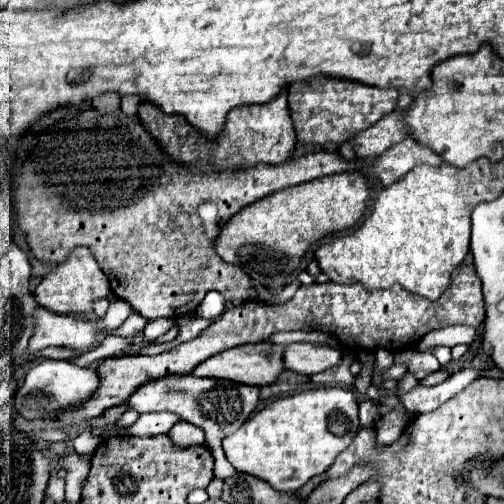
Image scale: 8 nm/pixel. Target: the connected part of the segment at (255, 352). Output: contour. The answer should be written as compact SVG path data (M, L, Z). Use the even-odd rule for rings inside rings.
M272 342L236 346L236 348L224 350L216 356L208 358L206 362L198 364L192 374L196 374L198 378L224 378L224 380L232 380L232 382L238 382L238 384L266 386L266 384L272 384L278 378L278 374L284 370L282 350L284 350L284 346L278 346L278 344L272 344Z

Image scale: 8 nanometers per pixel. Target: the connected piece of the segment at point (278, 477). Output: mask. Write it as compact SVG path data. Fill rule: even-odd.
M310 388L282 396L248 418L222 442L228 462L238 470L266 480L278 492L294 492L310 478L328 470L358 430L358 400L344 388Z

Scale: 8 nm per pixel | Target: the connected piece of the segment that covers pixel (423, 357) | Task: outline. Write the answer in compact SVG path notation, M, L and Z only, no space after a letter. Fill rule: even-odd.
M402 350L394 356L396 364L408 364L408 372L412 372L418 380L426 378L428 374L440 370L440 362L432 352L416 352L416 350Z

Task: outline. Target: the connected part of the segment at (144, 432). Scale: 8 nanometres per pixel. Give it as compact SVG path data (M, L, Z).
M172 412L140 414L138 422L130 428L130 434L132 436L158 436L158 434L166 434L178 420L180 420L180 416L172 414Z

